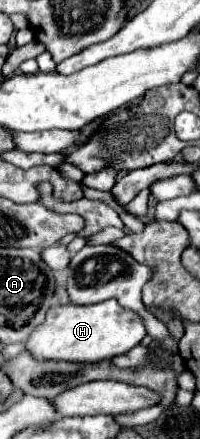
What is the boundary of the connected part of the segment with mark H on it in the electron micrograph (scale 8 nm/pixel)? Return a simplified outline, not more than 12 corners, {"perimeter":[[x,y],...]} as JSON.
{"perimeter":[[116,299],[54,305],[28,337],[36,359],[96,363],[148,335]]}

